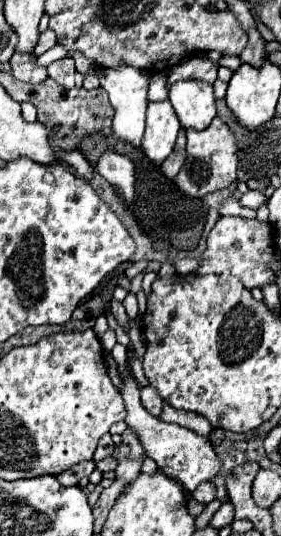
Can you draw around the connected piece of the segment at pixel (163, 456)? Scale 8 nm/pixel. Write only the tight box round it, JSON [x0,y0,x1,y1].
[121,377,223,491]

